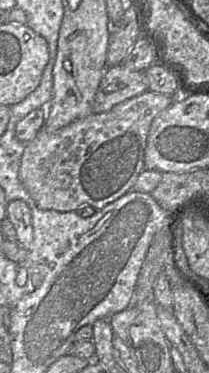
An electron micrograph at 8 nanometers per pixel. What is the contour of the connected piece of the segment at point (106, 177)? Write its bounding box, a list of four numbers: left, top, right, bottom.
[21,90,181,212]

